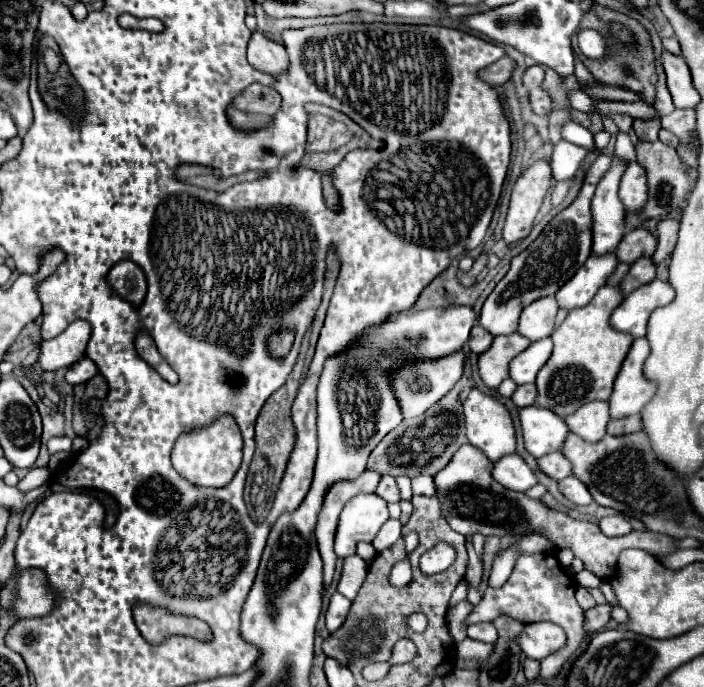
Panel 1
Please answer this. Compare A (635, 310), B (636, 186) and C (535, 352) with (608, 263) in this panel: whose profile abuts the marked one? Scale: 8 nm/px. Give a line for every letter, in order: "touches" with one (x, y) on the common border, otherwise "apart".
A: apart
B: apart
C: apart

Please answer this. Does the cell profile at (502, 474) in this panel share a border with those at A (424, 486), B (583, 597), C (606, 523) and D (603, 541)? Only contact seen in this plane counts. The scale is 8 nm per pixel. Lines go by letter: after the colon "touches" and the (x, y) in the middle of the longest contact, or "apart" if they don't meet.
A: apart
B: apart
C: apart
D: touches (503, 485)

